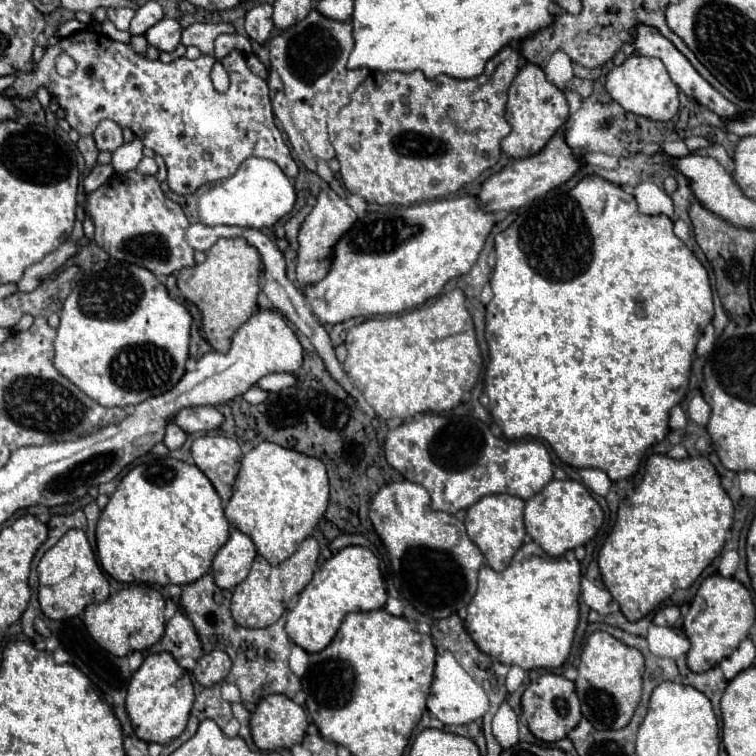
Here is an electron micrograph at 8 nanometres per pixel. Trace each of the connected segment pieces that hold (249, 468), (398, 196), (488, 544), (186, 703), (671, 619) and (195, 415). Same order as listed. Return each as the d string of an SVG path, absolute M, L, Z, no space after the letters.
M263 441L241 459L233 497L225 515L233 527L249 535L257 553L271 565L283 563L313 533L329 505L329 479L325 463L317 457Z
M505 45L485 65L485 71L473 79L453 79L439 75L425 79L421 71L371 73L353 93L351 101L329 121L329 139L341 163L343 185L369 203L411 205L456 195L463 185L475 181L483 171L493 167L501 155L501 139L511 133L505 119L505 103L511 81L521 67L521 49Z
M505 493L485 495L481 501L477 501L467 509L467 517L465 517L467 535L483 551L487 565L495 571L503 571L509 565L515 551L523 545L525 539L523 509L525 509L525 501L521 497L513 497Z
M167 651L147 655L143 665L133 673L127 689L127 713L135 735L147 743L169 743L185 729L193 701L195 695L191 677L185 669L179 667L175 657Z
M667 605L667 607L661 607L661 609L655 613L653 623L655 623L655 625L669 625L669 627L673 627L673 625L677 623L677 619L679 619L679 607Z
M187 407L181 409L173 421L185 431L185 433L197 433L197 431L213 431L223 423L223 415L215 407Z

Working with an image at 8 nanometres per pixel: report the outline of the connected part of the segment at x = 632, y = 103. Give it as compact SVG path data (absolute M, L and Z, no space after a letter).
M629 55L621 65L615 65L607 73L605 89L625 111L655 121L669 121L679 109L679 89L671 81L665 65L653 57Z

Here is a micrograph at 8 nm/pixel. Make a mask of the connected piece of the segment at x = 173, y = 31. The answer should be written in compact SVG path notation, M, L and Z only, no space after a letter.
M165 17L145 33L145 39L159 51L173 51L181 41L181 25Z

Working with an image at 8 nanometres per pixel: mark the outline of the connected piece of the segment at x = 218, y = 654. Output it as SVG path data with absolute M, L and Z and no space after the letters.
M215 649L215 651L203 655L203 657L197 661L197 667L193 669L193 675L195 675L195 679L197 679L201 685L209 687L209 685L217 685L219 681L223 681L223 679L227 677L229 669L231 669L231 659L229 659L229 655L227 655L225 651Z

